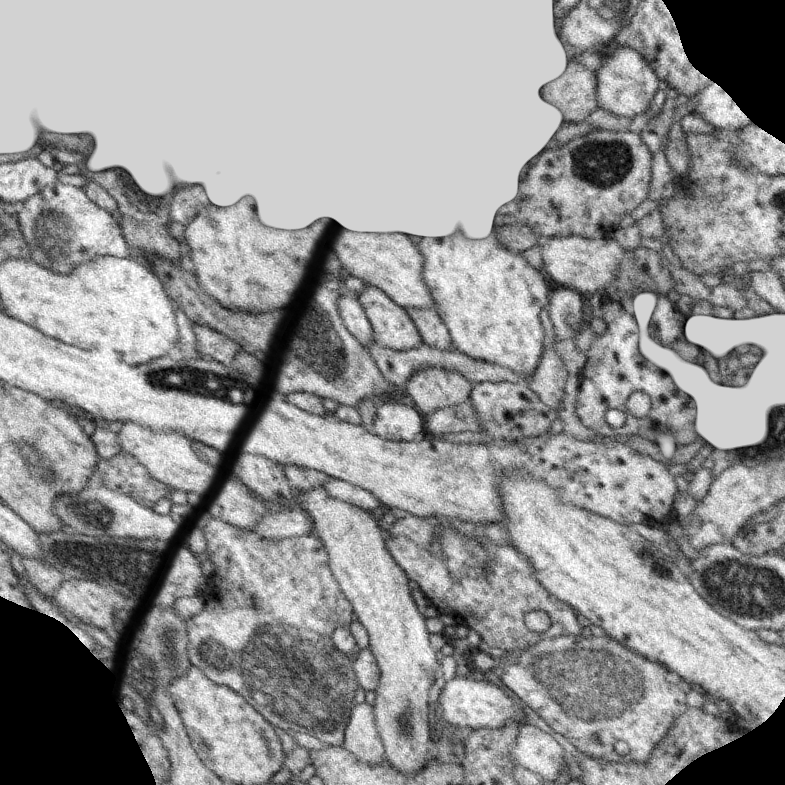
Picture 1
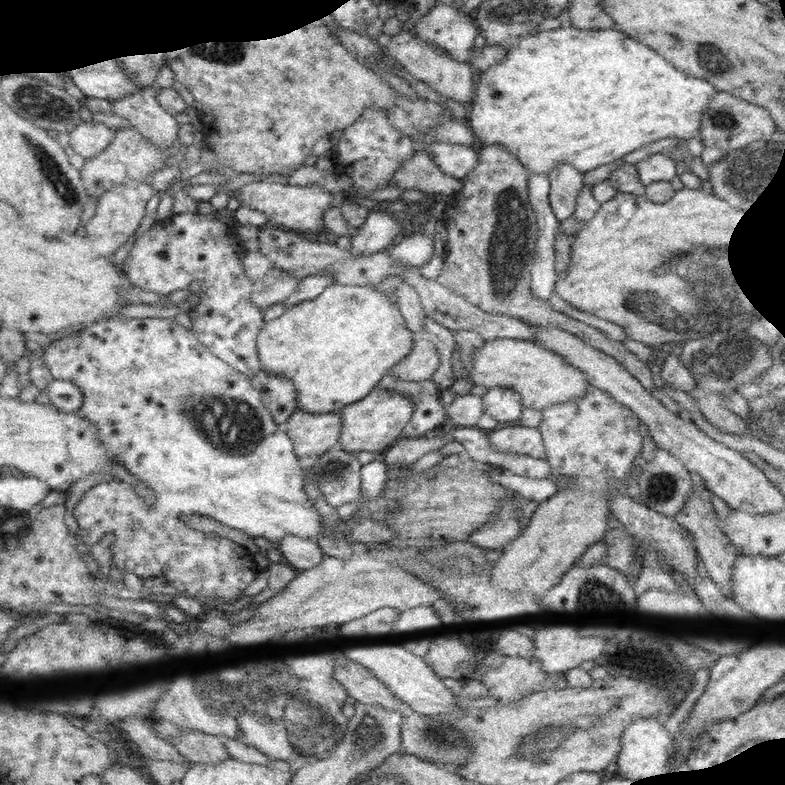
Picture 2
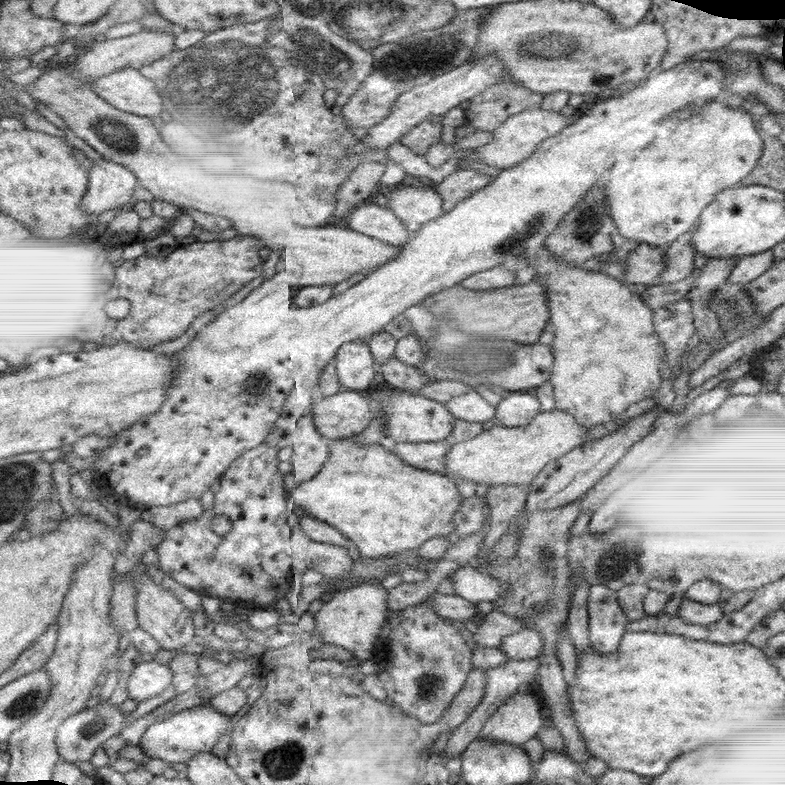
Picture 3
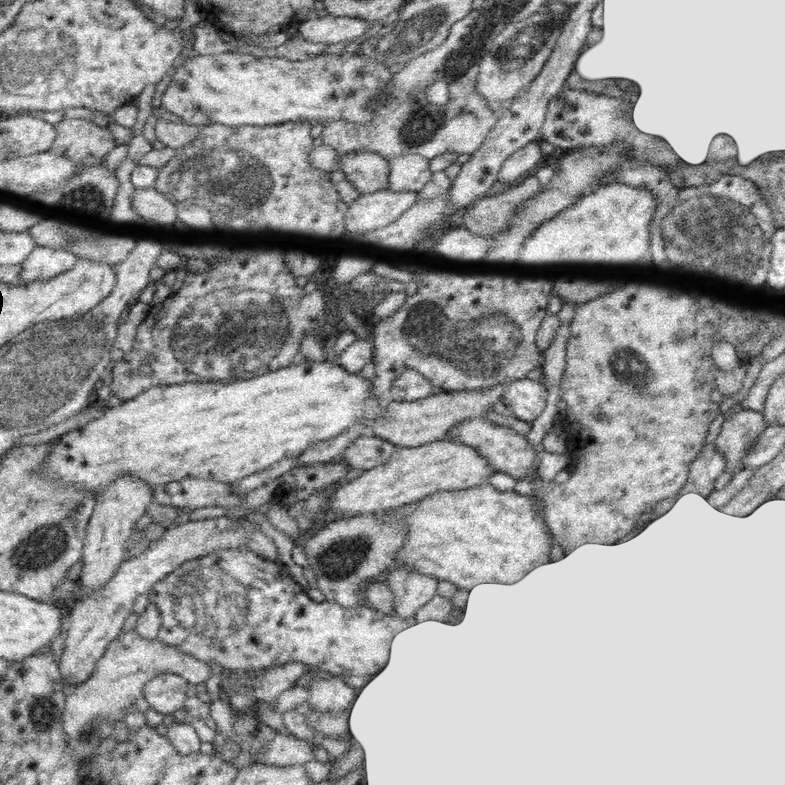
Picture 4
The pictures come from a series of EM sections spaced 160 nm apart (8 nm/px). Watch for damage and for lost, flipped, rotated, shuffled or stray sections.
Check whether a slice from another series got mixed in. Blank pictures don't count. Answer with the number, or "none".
none

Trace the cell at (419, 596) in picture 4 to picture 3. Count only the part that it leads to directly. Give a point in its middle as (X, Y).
(352, 619)

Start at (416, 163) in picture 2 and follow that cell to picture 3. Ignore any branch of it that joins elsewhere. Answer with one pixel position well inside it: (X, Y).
(496, 626)

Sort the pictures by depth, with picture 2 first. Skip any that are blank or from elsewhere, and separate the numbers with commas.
2, 3, 1, 4

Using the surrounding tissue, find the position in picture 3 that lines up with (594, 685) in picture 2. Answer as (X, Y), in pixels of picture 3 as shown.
(572, 83)

